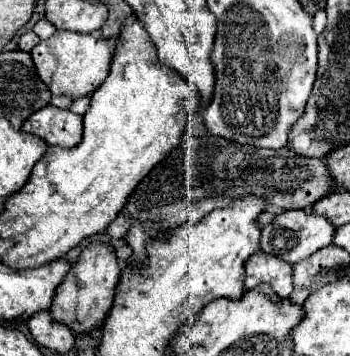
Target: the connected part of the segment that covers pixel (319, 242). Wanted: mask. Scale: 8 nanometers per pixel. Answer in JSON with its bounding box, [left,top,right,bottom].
[262,209,334,265]

